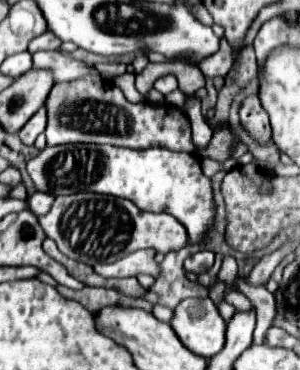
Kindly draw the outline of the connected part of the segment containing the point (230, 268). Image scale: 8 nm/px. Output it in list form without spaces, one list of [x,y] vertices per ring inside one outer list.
[[[230,254],[224,256],[224,264],[222,264],[220,272],[216,274],[216,282],[224,282],[226,288],[230,290],[232,284],[234,284],[234,280],[236,280],[236,274],[238,274],[238,268],[236,268],[234,256],[230,256]]]

